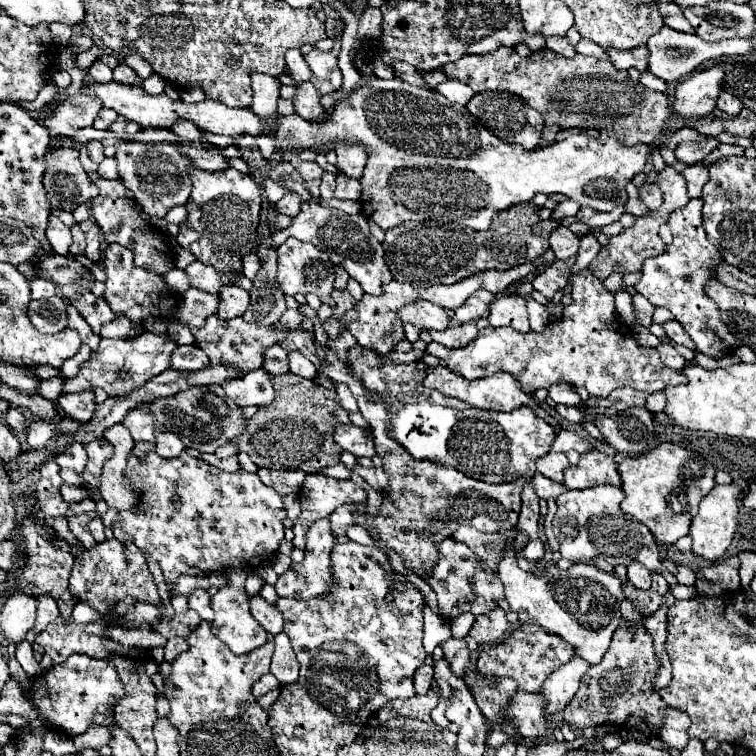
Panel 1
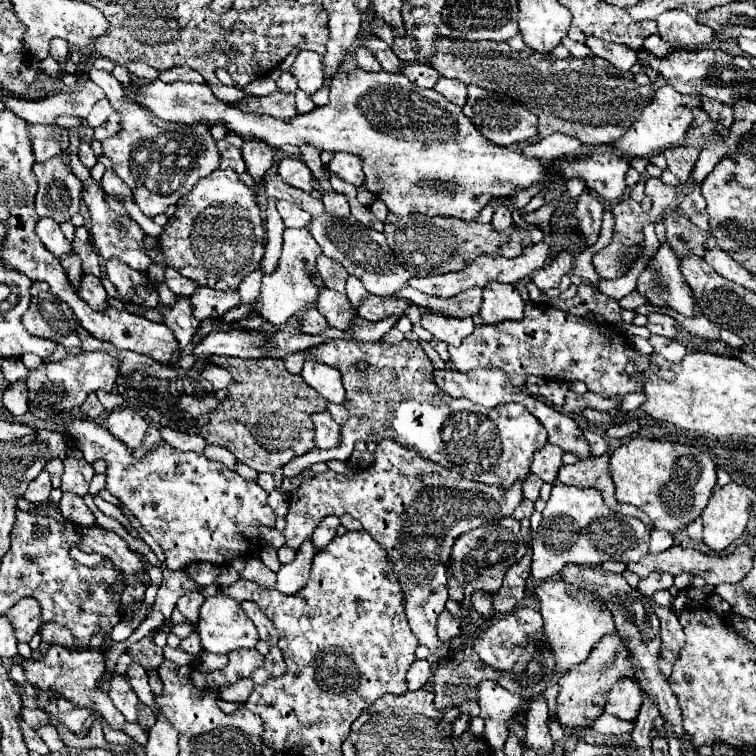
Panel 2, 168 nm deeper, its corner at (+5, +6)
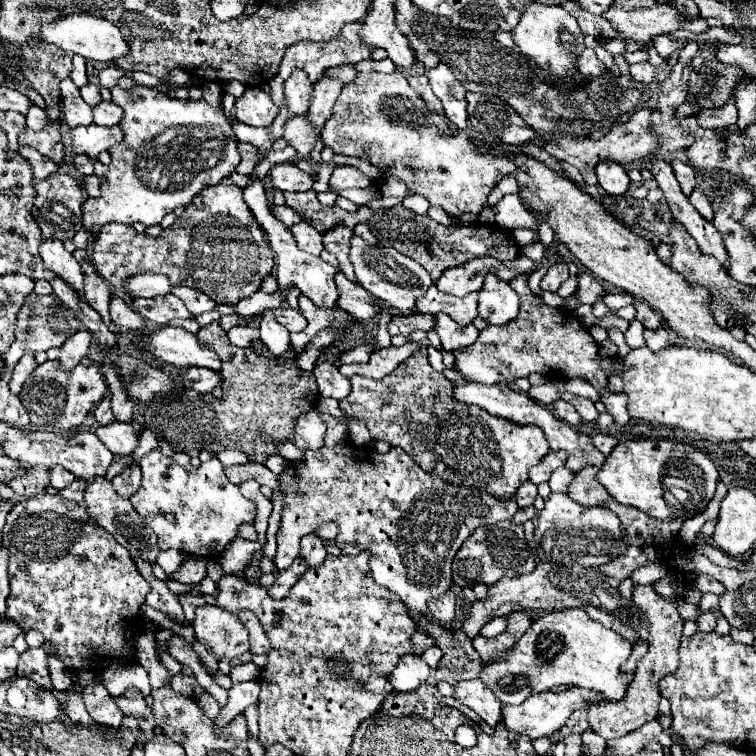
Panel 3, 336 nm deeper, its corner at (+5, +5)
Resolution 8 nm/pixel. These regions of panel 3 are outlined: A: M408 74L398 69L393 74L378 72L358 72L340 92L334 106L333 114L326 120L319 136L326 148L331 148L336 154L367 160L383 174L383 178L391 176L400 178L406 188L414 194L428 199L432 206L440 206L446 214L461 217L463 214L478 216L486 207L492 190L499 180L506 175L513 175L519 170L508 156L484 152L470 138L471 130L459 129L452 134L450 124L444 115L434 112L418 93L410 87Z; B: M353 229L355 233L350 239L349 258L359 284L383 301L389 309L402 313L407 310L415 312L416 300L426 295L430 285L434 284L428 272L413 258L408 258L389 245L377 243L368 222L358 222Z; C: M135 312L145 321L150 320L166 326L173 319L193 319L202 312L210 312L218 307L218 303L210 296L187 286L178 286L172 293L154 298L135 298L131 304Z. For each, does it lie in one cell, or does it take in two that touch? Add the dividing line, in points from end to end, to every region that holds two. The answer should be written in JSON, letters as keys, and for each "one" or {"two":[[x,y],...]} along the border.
{"A":"one","B":{"two":[[354,233],[363,237],[369,243],[377,243]]},"C":{"two":[[170,293],[173,293],[194,316]]}}

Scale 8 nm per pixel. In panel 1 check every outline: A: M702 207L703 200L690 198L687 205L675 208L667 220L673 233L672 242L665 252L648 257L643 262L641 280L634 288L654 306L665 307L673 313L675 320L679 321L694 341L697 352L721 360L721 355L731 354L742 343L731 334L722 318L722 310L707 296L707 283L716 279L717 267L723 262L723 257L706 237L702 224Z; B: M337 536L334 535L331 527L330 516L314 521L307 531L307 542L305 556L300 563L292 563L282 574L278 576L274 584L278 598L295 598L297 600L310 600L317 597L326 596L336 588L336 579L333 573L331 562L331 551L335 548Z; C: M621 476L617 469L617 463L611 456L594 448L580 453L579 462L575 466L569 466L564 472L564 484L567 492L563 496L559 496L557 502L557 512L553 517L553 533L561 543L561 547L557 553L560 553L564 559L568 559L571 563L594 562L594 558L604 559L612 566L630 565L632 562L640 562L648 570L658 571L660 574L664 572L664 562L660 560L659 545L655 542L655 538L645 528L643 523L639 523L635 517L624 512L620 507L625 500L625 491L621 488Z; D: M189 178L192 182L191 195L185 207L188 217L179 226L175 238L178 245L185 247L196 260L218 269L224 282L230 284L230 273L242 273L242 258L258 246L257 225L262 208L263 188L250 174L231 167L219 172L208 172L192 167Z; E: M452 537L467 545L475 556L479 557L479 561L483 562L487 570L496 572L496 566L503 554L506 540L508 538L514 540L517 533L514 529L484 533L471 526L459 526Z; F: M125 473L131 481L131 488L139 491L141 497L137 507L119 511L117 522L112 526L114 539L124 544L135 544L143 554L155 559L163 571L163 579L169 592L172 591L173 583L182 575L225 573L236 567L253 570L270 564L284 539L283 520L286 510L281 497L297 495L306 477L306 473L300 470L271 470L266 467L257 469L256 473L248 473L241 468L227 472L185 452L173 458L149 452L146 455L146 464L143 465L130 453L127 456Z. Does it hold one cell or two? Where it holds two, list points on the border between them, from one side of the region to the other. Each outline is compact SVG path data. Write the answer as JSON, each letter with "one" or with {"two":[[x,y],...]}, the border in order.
{"A":"one","B":"one","C":{"two":[[620,486],[604,483],[568,490]]},"D":"one","E":"one","F":{"two":[[256,472],[267,485],[271,486],[281,496]]}}

